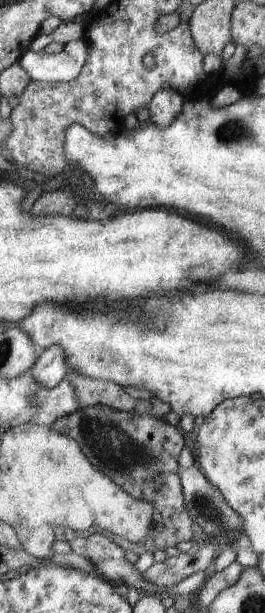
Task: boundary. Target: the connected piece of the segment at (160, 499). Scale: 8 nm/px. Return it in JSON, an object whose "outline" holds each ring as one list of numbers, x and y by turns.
{"outline":[[94,405,80,407,76,412,58,419,49,428,61,435,73,438,80,444,80,447,81,444,89,446,93,450,93,454,97,454,97,462,99,462,101,468,107,468,107,470,115,468,115,472,106,475,116,486,119,486,128,496,135,498,135,500,144,501,152,506,154,509,152,513,153,525,162,524,164,529,162,532,158,532,153,527,152,532,148,533,144,540,145,544,141,544,141,552,154,554,158,550,164,550,173,553,192,543,193,522,186,508,183,486,179,477,178,459,185,443,183,432,179,426,172,426,165,418,139,415,135,412,119,412,119,410,109,409,104,405]]}

